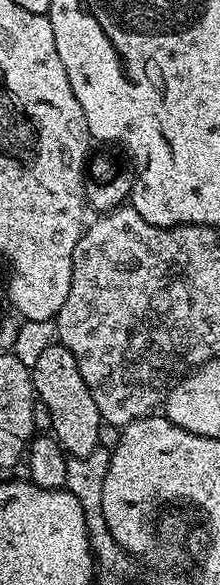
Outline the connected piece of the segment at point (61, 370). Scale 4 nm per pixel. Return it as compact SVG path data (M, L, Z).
M62 344L48 346L38 357L37 364L31 368L31 379L35 385L36 399L44 402L51 413L53 419L51 434L62 444L64 451L72 458L87 458L94 450L100 449L99 430L105 423L99 415L93 396L89 396L89 388L85 388L85 380L81 380L81 368L77 368L77 360L73 352L69 352L69 348L65 348Z

